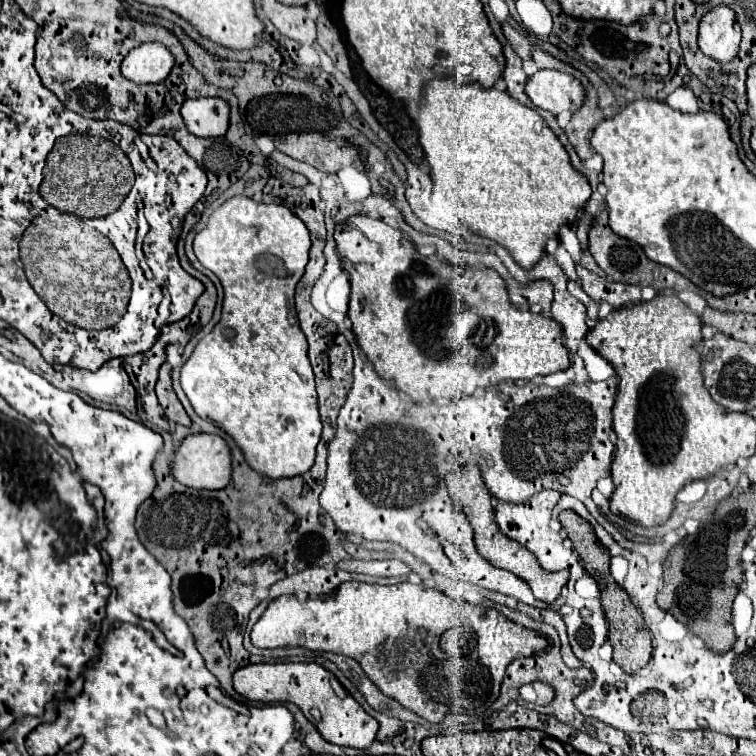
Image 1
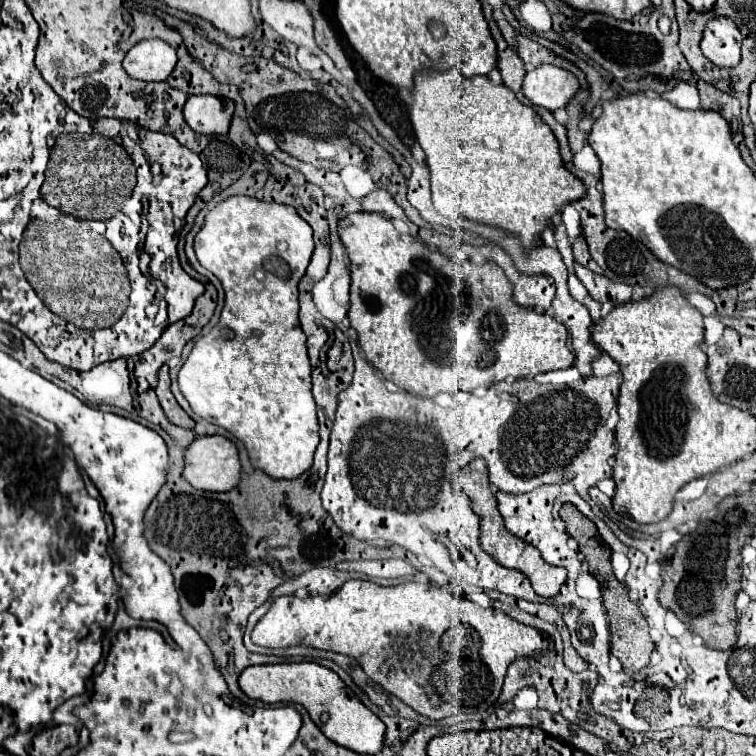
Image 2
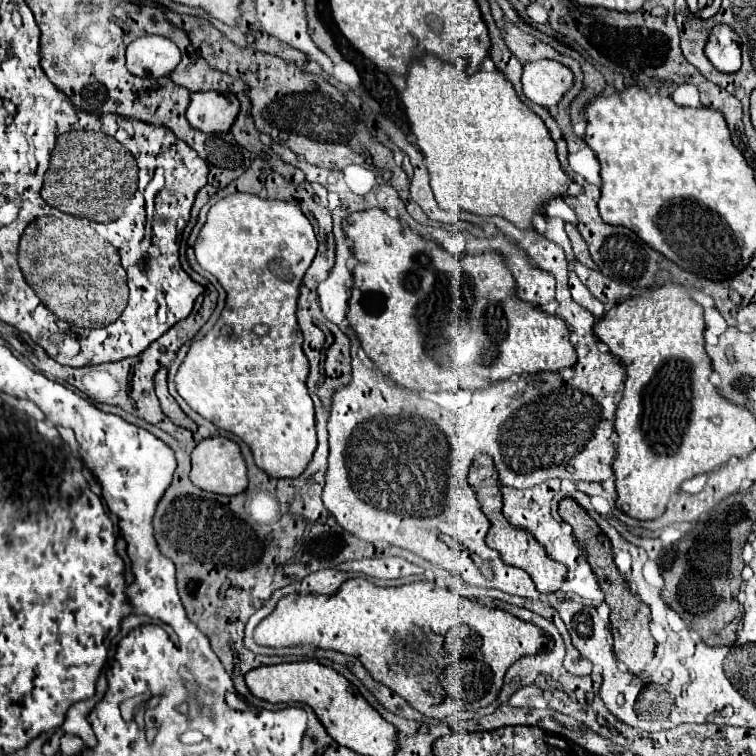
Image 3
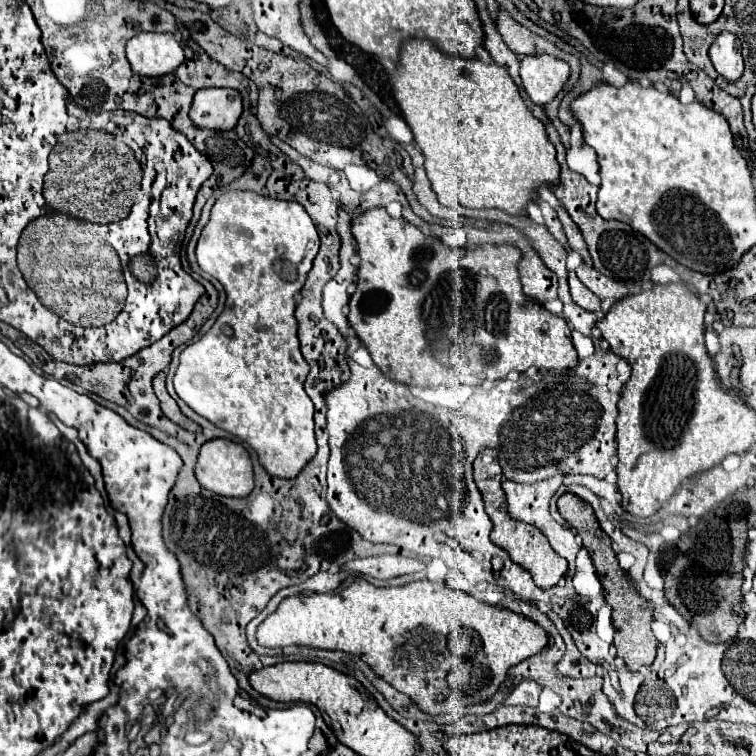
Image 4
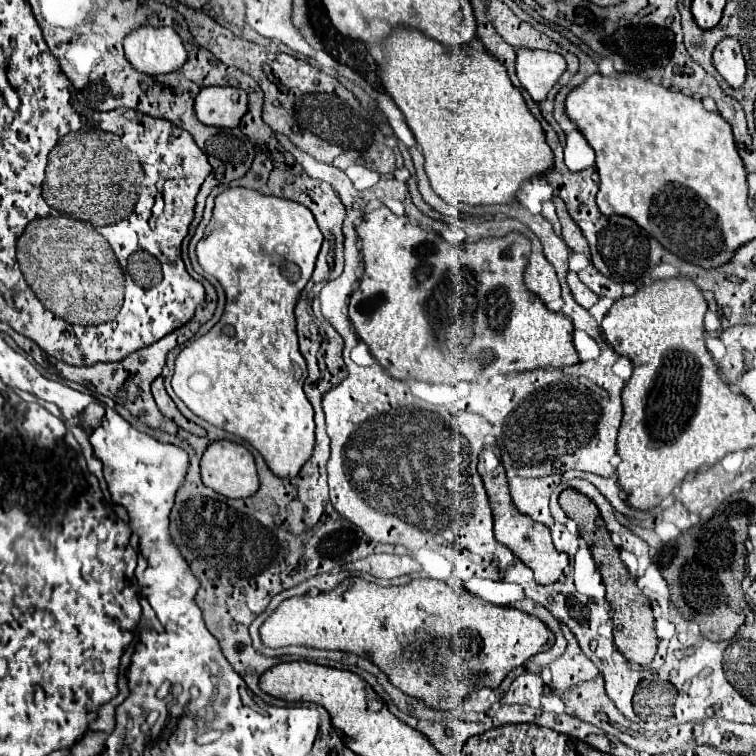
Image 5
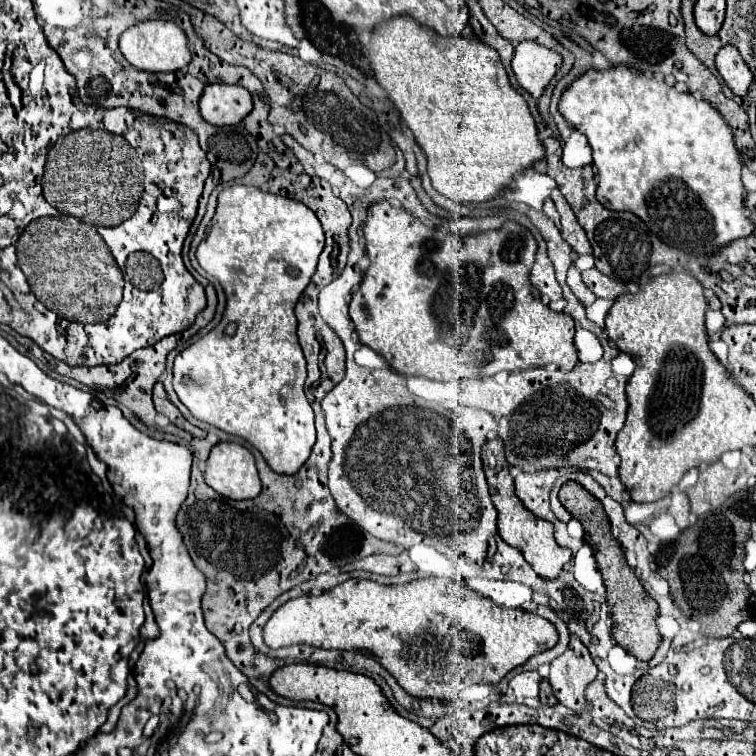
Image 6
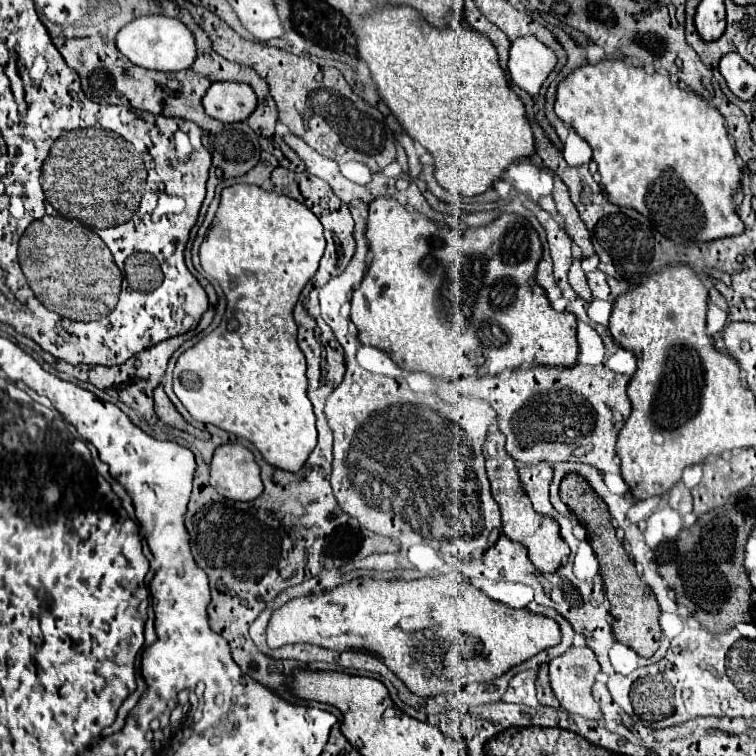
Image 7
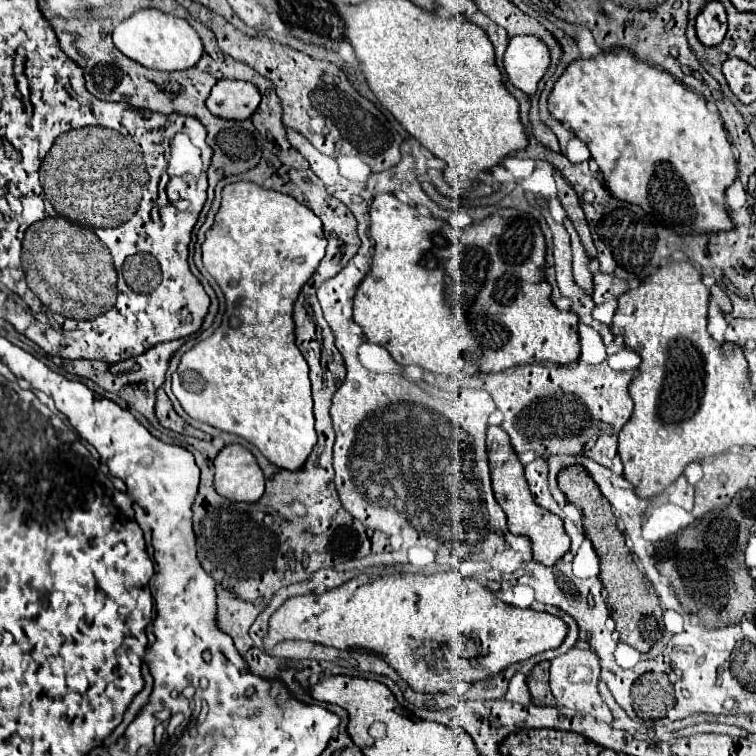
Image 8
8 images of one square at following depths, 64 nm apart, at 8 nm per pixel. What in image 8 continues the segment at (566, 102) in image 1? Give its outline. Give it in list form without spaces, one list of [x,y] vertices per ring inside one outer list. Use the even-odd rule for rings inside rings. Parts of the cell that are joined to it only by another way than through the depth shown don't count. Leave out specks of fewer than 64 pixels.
[[[510,36],[504,70],[508,80],[522,92],[534,94],[550,64],[550,50],[536,36]]]

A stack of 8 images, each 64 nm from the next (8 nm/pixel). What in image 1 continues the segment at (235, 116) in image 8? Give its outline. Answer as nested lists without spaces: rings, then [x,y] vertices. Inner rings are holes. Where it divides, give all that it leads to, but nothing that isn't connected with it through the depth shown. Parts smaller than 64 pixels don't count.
[[[188,98],[182,104],[186,128],[200,138],[218,138],[228,132],[230,106],[222,98]]]

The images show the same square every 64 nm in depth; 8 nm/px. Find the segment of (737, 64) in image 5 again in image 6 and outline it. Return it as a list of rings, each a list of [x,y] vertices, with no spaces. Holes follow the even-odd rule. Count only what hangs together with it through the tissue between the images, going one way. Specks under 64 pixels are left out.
[[[724,46],[716,56],[716,68],[724,78],[724,82],[728,84],[728,88],[736,96],[744,98],[746,92],[750,90],[750,84],[754,82],[754,74],[742,60],[740,52],[734,46]]]

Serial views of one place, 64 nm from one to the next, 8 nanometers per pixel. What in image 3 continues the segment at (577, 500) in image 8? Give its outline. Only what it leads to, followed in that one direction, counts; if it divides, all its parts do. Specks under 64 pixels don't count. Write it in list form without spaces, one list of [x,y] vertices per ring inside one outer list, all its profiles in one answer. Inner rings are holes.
[[[562,498],[558,504],[558,514],[564,522],[568,522],[574,530],[576,540],[580,542],[580,546],[586,550],[588,562],[592,566],[592,572],[596,574],[602,592],[606,594],[606,604],[610,606],[610,630],[614,636],[614,654],[620,662],[624,662],[624,666],[628,668],[628,672],[638,674],[644,670],[646,664],[650,664],[650,660],[654,658],[654,650],[656,650],[656,642],[648,630],[648,622],[650,622],[650,608],[632,594],[628,582],[620,576],[616,564],[614,564],[614,556],[612,556],[612,546],[610,540],[606,540],[606,534],[598,528],[598,524],[588,516],[588,512],[578,506],[578,502],[574,498]]]

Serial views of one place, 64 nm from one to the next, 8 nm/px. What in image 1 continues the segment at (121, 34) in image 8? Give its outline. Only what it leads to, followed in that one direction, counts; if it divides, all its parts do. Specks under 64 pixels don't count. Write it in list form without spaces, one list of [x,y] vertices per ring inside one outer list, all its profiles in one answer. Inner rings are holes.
[[[146,42],[122,60],[122,74],[138,84],[164,82],[174,66],[172,52],[158,42]]]

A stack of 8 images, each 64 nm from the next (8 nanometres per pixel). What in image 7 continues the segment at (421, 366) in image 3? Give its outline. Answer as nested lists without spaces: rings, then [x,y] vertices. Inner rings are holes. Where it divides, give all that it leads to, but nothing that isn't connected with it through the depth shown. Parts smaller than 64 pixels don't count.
[[[380,196],[370,204],[370,214],[368,214],[368,228],[366,228],[366,238],[370,242],[370,250],[374,254],[372,264],[360,284],[360,288],[354,292],[352,296],[352,322],[358,326],[360,334],[360,342],[368,344],[368,346],[376,346],[380,350],[384,350],[386,354],[390,354],[390,358],[404,370],[418,370],[418,372],[426,372],[430,376],[436,378],[446,378],[446,380],[456,380],[462,376],[484,376],[490,372],[490,376],[496,376],[498,372],[506,370],[506,368],[520,368],[520,366],[536,366],[536,364],[544,364],[544,366],[574,366],[578,360],[578,342],[576,342],[576,316],[570,312],[556,312],[548,298],[546,298],[546,290],[542,290],[542,286],[536,282],[536,268],[538,262],[542,258],[542,242],[538,238],[538,232],[532,228],[532,224],[516,214],[508,214],[502,212],[496,220],[492,220],[486,226],[480,228],[468,228],[464,232],[456,232],[452,228],[446,226],[438,226],[432,220],[424,218],[420,212],[408,210],[402,204],[398,204],[394,198],[386,198]],[[448,246],[454,246],[454,284],[460,282],[460,292],[458,296],[454,294],[452,306],[446,306],[444,296],[442,296],[442,286],[444,286],[444,278],[446,278],[446,256],[448,254]]]

